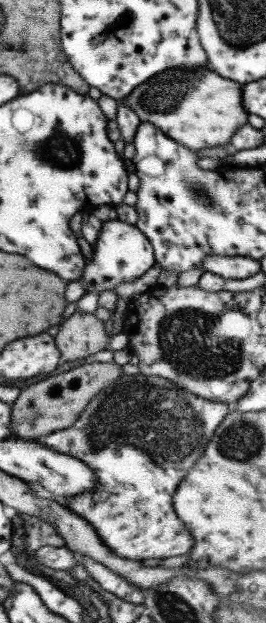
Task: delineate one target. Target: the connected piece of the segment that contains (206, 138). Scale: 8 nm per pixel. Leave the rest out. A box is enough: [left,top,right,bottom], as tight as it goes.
[121,67,247,151]

